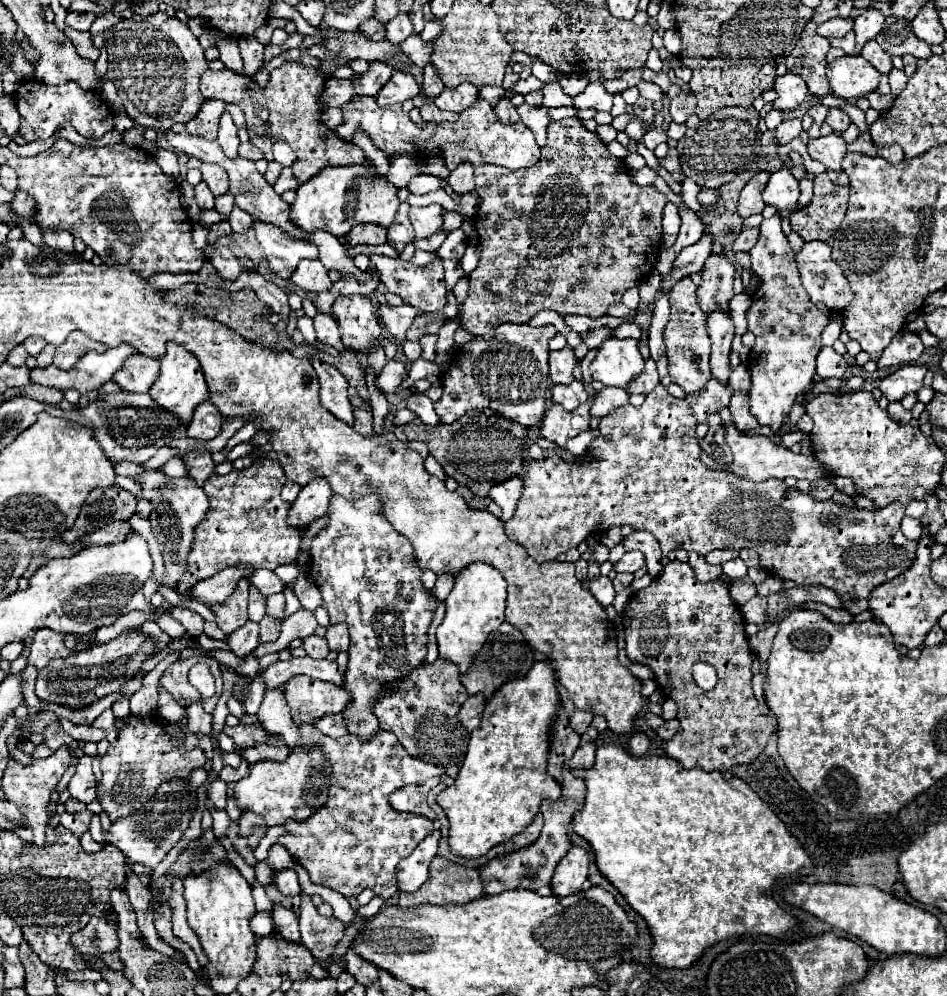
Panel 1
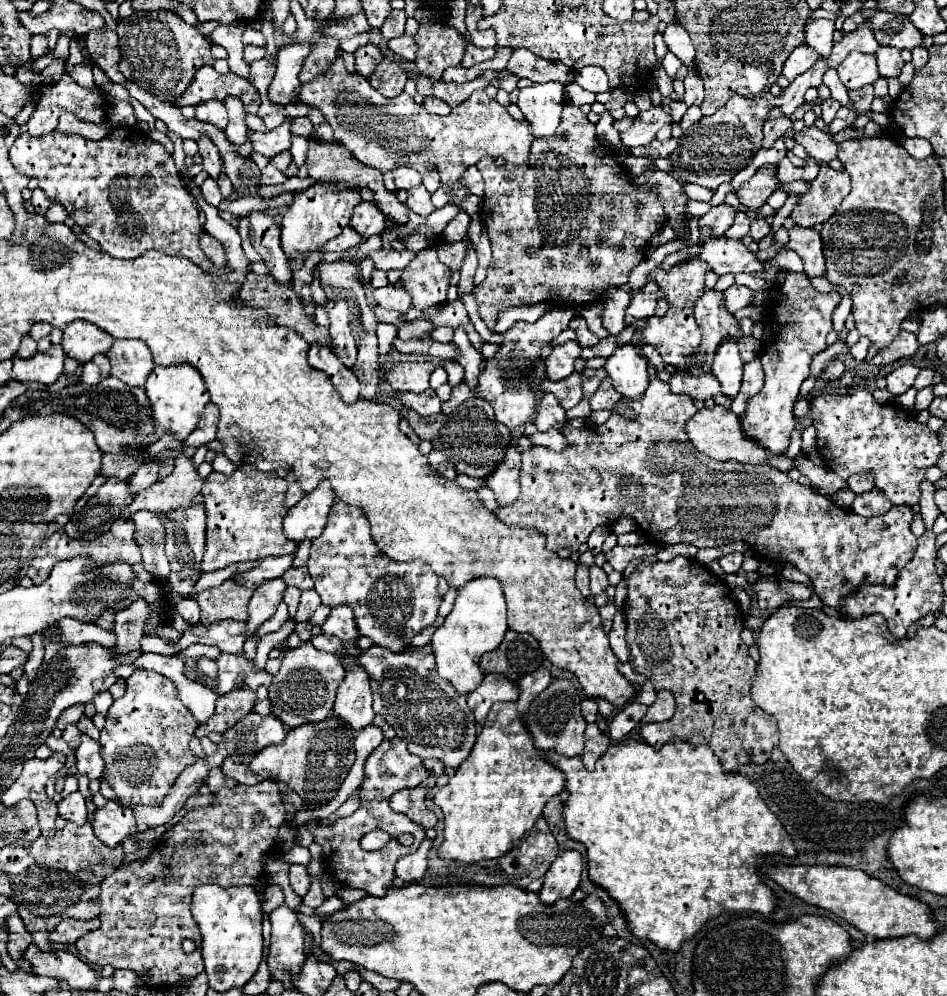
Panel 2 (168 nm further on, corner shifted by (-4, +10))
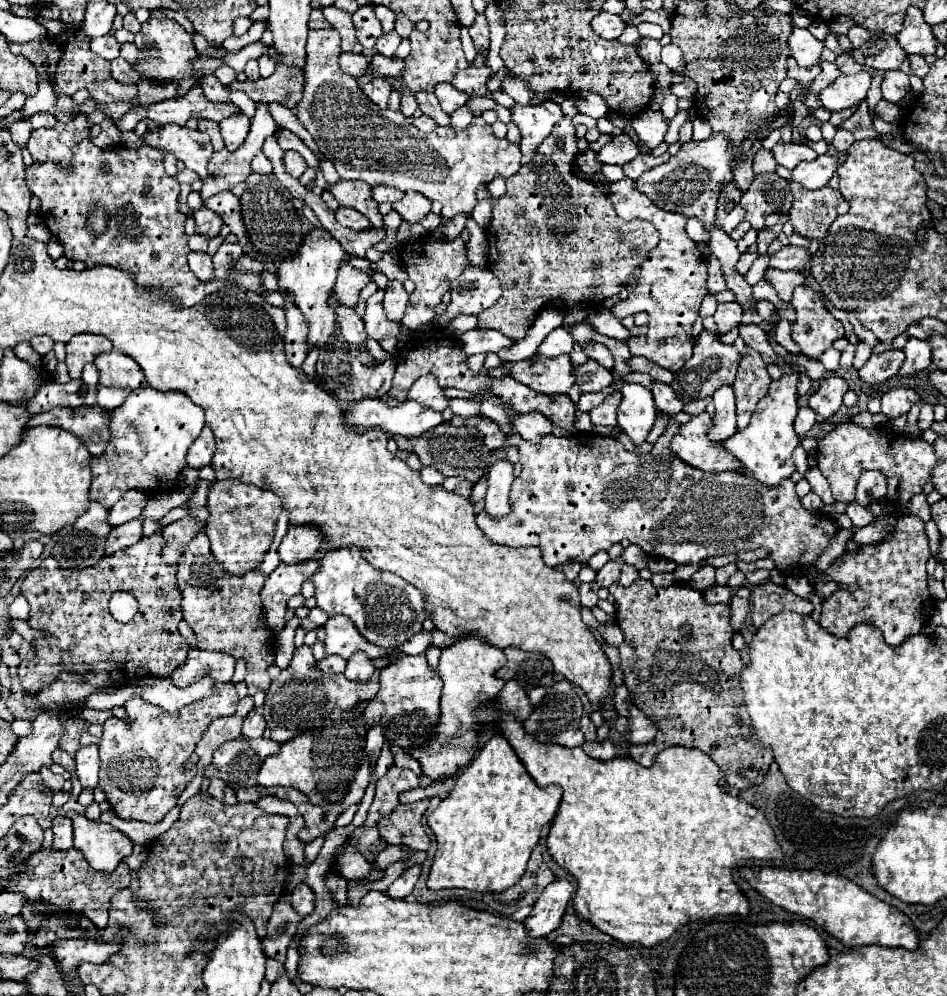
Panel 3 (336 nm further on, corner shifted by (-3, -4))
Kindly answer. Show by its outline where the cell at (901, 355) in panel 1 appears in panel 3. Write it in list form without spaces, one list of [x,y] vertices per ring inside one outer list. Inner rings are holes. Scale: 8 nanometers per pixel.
[[[885,351],[881,355],[871,355],[869,361],[859,369],[859,377],[865,383],[883,383],[899,373],[903,359],[903,351]]]

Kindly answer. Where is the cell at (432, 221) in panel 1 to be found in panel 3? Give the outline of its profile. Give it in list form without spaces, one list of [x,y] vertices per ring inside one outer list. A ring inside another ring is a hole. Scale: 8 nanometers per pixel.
[[[405,193],[405,197],[393,205],[393,209],[409,223],[421,223],[431,213],[431,201],[421,193]]]

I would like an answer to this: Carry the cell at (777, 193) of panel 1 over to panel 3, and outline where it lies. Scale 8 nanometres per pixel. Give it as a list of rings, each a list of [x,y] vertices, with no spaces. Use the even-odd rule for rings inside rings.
[[[841,153],[839,157],[831,155],[819,155],[815,161],[799,163],[795,169],[791,169],[791,181],[807,187],[807,189],[819,189],[827,185],[827,181],[833,177],[835,167],[845,159],[847,153]]]

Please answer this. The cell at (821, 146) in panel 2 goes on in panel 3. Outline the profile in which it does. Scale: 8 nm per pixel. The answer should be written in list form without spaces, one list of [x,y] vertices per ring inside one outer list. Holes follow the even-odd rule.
[[[777,143],[771,153],[775,155],[775,161],[787,169],[795,167],[799,161],[815,161],[817,153],[811,147],[797,145],[797,143]]]

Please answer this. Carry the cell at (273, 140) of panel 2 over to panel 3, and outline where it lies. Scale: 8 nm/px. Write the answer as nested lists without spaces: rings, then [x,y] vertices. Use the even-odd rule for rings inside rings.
[[[285,151],[283,155],[283,165],[285,165],[285,171],[291,175],[291,177],[301,177],[303,171],[307,169],[307,163],[305,159],[297,153],[297,151]]]

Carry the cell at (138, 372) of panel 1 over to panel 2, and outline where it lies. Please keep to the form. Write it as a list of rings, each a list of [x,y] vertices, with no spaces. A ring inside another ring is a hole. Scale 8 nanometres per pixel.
[[[138,339],[114,341],[106,357],[110,361],[110,375],[132,387],[142,387],[154,369],[150,349]]]

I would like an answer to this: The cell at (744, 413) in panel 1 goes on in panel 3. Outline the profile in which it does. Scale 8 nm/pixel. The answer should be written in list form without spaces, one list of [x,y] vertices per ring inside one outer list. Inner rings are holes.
[[[747,349],[747,355],[743,355],[737,377],[733,383],[733,391],[737,397],[737,427],[747,427],[759,399],[767,395],[771,377],[765,371],[765,363],[761,355],[753,349]]]

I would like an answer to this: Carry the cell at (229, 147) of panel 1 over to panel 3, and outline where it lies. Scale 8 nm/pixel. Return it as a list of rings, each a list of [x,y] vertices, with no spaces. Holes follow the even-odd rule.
[[[239,113],[239,115],[231,115],[227,119],[221,121],[221,135],[225,139],[225,147],[229,151],[239,149],[239,145],[245,141],[249,131],[249,117]]]

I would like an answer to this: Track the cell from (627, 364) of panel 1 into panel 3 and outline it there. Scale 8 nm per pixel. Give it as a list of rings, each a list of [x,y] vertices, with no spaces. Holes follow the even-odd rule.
[[[627,381],[621,383],[619,391],[623,395],[617,409],[619,427],[633,439],[635,445],[641,445],[657,417],[653,395],[647,387],[639,383],[627,383]]]

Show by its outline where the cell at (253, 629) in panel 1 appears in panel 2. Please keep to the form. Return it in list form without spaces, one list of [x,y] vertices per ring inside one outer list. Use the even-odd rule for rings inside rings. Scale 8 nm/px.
[[[224,619],[224,621],[208,625],[208,627],[196,625],[196,627],[190,627],[178,643],[168,643],[168,655],[182,653],[184,649],[188,649],[194,643],[214,645],[222,653],[232,653],[232,655],[242,653],[244,631],[246,631],[246,623],[232,621],[232,619]]]

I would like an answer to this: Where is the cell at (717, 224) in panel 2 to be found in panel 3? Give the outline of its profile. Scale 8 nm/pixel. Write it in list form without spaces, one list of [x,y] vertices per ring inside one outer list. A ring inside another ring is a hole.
[[[731,183],[731,187],[725,187],[725,189],[723,189],[723,195],[721,195],[721,199],[719,199],[715,225],[721,227],[721,229],[727,231],[727,233],[731,233],[731,231],[743,221],[743,209],[739,207],[741,195],[743,195],[743,193],[737,189],[737,185]]]

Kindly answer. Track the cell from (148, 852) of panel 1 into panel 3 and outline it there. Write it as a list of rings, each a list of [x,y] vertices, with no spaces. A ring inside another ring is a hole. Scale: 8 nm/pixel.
[[[67,813],[73,819],[73,837],[75,847],[83,851],[89,865],[97,871],[115,871],[115,867],[131,855],[133,841],[103,821],[91,821],[85,815]]]

